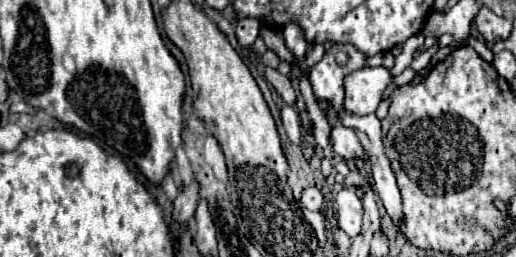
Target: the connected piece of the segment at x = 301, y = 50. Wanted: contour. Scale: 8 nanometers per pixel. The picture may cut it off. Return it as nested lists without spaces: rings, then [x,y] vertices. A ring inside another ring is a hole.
[[[288,22],[288,24],[284,24],[282,32],[284,32],[286,46],[292,50],[292,54],[296,56],[296,60],[304,60],[304,56],[306,56],[306,38],[304,38],[304,30],[302,30],[296,22]]]

